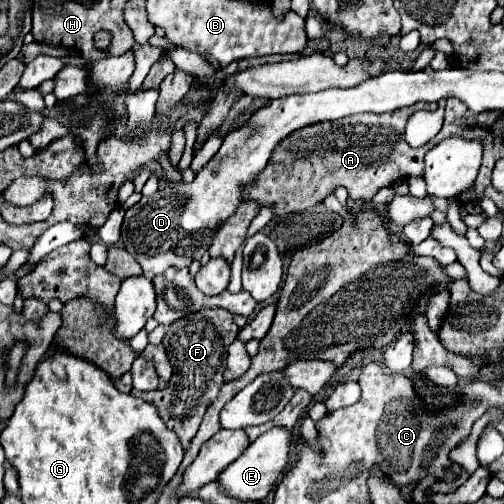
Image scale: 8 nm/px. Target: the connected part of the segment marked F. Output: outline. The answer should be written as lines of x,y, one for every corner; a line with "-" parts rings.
203,307
197,313
177,319
165,329
165,337
163,337
163,347
167,349
167,357
171,365
175,367
175,375
171,377
171,383
165,389
157,389
149,393
141,393
135,389
129,391
131,395
141,397
143,401
157,407
159,417
163,419
167,427
175,429
185,449
189,447
193,435
197,433
207,407
211,405
221,385
225,383
223,371
225,371
227,347
235,341
237,333
239,333
239,327
233,321
233,313
219,307
215,309

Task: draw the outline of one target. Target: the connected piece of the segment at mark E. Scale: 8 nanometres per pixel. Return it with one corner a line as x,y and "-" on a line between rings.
269,429
267,433
259,435
251,447
243,451
225,471
215,479
219,483
219,491
227,497
233,497
237,501
261,501
267,497
271,487
285,475
285,467
289,461
289,447
291,447
291,431
283,429

